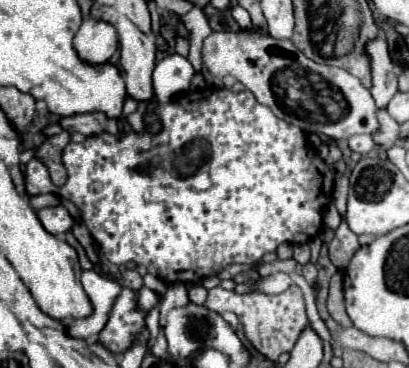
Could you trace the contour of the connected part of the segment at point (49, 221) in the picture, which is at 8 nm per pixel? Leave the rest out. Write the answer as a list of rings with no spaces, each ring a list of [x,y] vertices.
[[[46,207],[46,209],[38,209],[38,219],[44,225],[44,229],[52,235],[60,235],[60,233],[68,233],[74,225],[74,219],[70,217],[70,213],[64,207]]]

